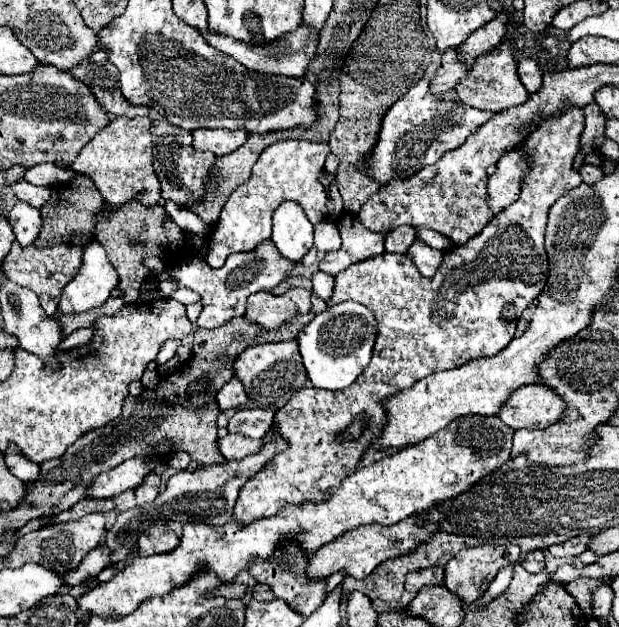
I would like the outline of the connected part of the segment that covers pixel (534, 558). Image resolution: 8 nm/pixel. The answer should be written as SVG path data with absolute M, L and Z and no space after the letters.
M532 550L532 552L528 552L528 554L522 558L520 564L524 566L524 570L536 574L536 572L540 572L540 570L544 568L544 552L542 552L542 550Z

